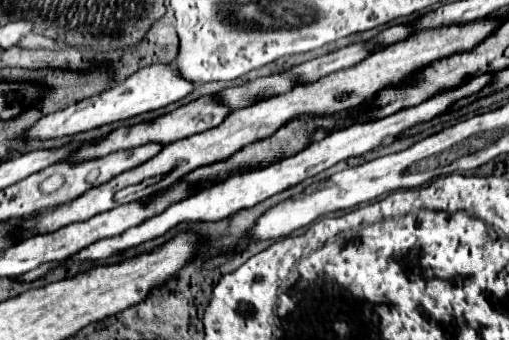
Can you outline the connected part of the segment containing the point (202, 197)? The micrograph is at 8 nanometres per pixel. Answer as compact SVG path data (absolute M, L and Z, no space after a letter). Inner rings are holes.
M491 73L473 77L465 85L461 85L457 89L451 89L451 91L445 91L445 93L439 93L439 95L431 97L429 101L423 101L421 105L403 109L403 111L399 111L395 115L389 115L389 117L383 117L379 121L371 121L371 123L365 123L365 125L351 125L351 127L347 127L343 131L331 133L329 137L325 137L325 141L317 141L317 143L309 145L307 149L303 149L301 153L297 153L293 157L277 161L277 163L273 163L273 165L269 165L265 169L257 169L253 173L245 173L245 177L229 177L229 179L225 179L225 181L221 181L221 183L217 183L213 187L197 191L189 199L173 203L169 209L165 209L157 217L149 217L149 221L143 221L141 225L135 225L133 229L127 229L125 233L121 233L117 237L101 239L97 243L89 245L89 249L81 249L79 253L75 253L69 259L77 261L77 263L79 261L109 259L109 257L113 257L117 253L123 253L123 251L127 251L131 247L137 247L137 245L141 245L145 241L151 241L155 237L165 235L169 229L177 227L179 223L189 223L189 221L193 221L193 223L215 223L215 221L221 221L225 217L231 217L231 215L235 215L241 209L249 209L249 207L253 207L253 205L257 205L257 203L261 203L261 201L265 201L265 199L269 199L269 197L273 197L273 195L277 195L277 193L281 193L281 191L285 191L285 189L289 189L289 187L293 187L297 183L301 183L301 181L305 181L307 177L319 175L321 171L333 167L339 161L363 155L363 153L379 147L381 141L385 137L389 137L389 135L397 135L397 133L401 133L401 131L405 131L405 129L409 129L409 127L413 127L417 123L429 121L429 119L445 113L451 107L451 103L455 103L455 101L459 101L463 97L469 97L473 93L479 93L491 81L491 77L493 77Z

